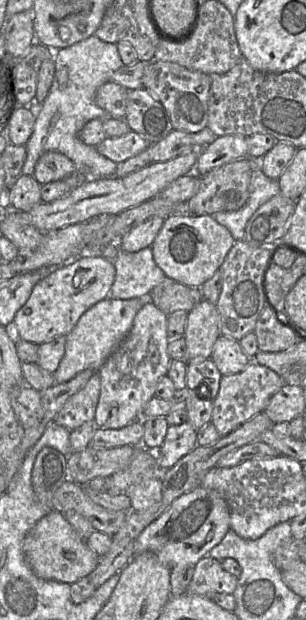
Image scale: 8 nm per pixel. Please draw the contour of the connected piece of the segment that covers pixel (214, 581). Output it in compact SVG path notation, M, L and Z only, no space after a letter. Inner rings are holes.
M207 555L196 563L187 593L213 600L218 593L233 594L237 583L238 578L227 572L219 560Z

